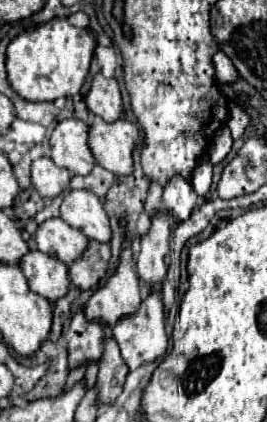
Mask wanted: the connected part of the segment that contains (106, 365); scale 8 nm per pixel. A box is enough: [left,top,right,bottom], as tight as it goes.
[97,338,127,404]

